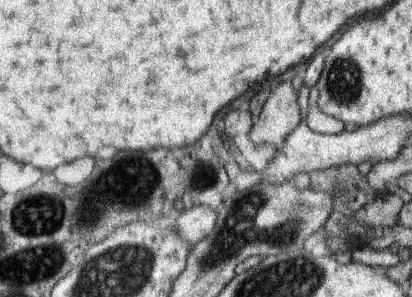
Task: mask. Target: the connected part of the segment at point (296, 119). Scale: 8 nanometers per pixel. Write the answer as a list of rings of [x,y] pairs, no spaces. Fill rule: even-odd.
[[[282,81],[269,93],[257,124],[248,132],[256,146],[282,147],[283,138],[290,134],[300,123],[298,90],[292,81]]]

